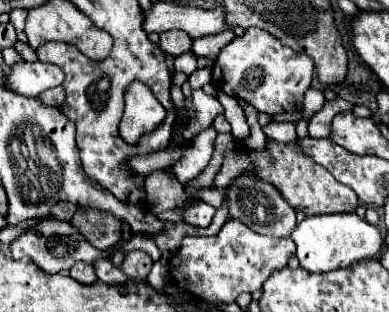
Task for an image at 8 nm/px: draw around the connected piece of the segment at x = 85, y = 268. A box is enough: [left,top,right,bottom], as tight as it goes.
[69,261,97,283]

